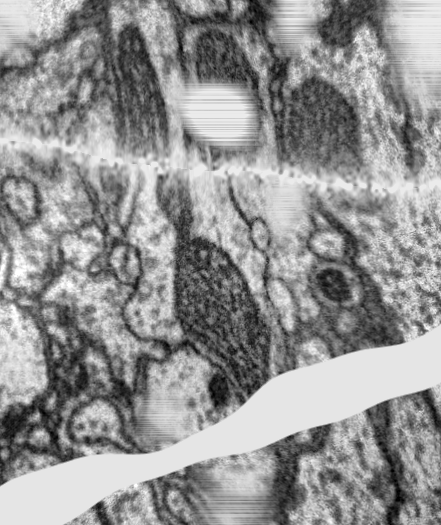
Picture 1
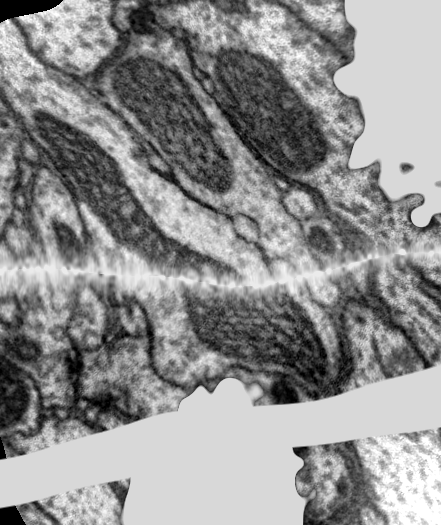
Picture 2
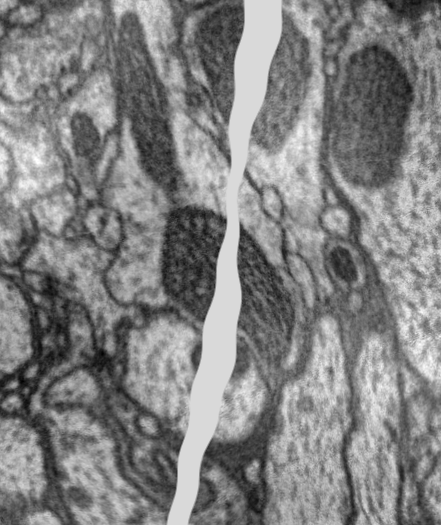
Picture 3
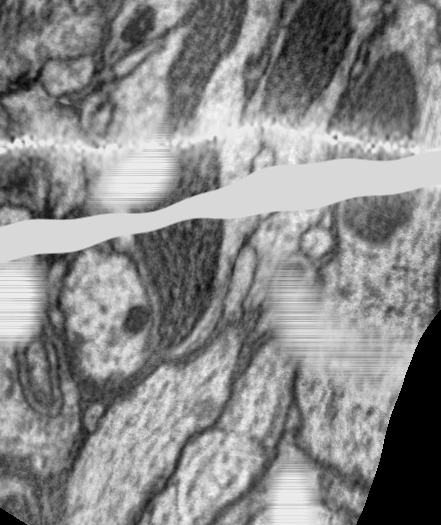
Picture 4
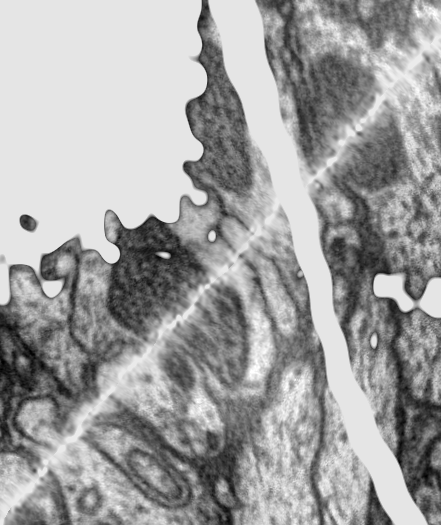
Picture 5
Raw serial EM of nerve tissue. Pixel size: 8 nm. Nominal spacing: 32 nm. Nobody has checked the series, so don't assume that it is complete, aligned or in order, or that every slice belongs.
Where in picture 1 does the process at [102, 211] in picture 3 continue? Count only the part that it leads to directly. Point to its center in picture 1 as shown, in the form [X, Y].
[124, 260]

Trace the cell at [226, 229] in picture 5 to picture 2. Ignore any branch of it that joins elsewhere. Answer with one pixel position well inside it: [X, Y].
[246, 227]

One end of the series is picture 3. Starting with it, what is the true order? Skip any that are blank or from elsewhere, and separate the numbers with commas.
3, 1, 4, 2, 5

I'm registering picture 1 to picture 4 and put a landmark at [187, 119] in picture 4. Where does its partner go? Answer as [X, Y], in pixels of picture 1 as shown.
[191, 223]

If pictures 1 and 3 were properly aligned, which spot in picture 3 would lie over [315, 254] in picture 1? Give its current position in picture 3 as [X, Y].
[326, 230]

